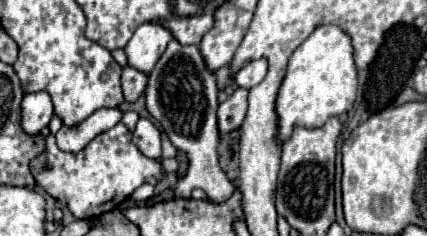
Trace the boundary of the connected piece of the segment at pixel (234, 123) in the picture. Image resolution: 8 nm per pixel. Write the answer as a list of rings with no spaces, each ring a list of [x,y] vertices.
[[[237,88],[234,91],[234,95],[230,95],[226,101],[222,101],[220,107],[218,107],[220,135],[230,135],[232,131],[236,131],[242,125],[247,109],[248,90]]]

